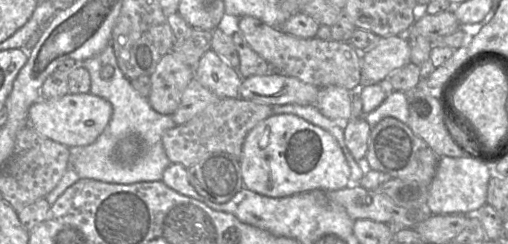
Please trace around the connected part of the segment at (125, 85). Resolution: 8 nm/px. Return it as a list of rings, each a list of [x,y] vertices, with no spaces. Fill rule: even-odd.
[[[111,43],[99,54],[83,61],[81,64],[90,74],[90,93],[109,101],[113,108],[111,119],[98,136],[89,145],[70,148],[70,166],[79,177],[100,180],[108,183],[131,184],[142,181],[160,181],[165,169],[171,164],[163,145],[162,135],[168,129],[176,126],[171,115],[164,115],[155,111],[147,98],[140,95],[118,66]],[[104,65],[114,69],[113,76],[104,80],[100,70]],[[128,136],[137,136],[142,142],[142,151],[133,161],[121,161],[116,158],[116,148],[121,140]]]

